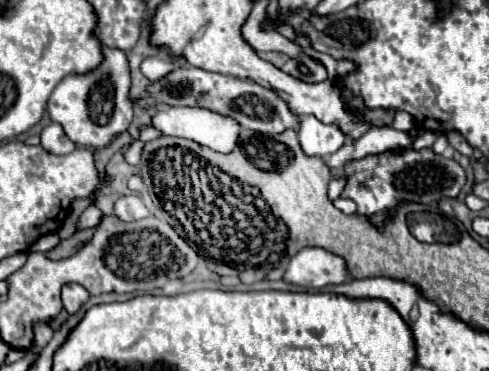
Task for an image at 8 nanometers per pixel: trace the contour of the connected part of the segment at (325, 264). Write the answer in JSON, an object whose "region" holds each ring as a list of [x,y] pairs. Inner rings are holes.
{"region":[[[309,246],[291,258],[283,278],[303,288],[323,288],[329,284],[347,282],[349,270],[337,254],[331,254],[319,246]]]}

